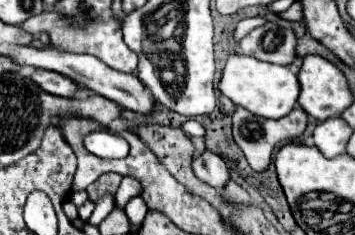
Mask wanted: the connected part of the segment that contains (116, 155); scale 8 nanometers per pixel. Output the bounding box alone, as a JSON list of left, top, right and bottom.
[84,131,128,159]

